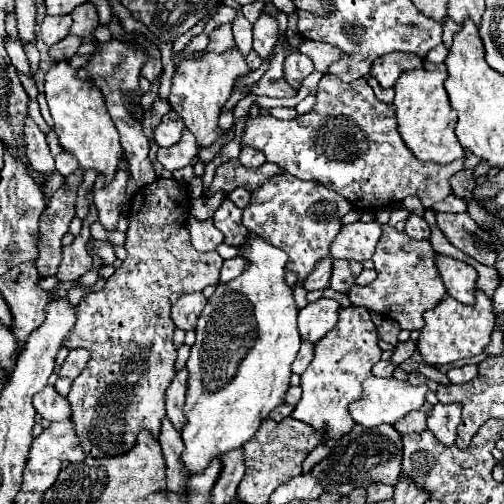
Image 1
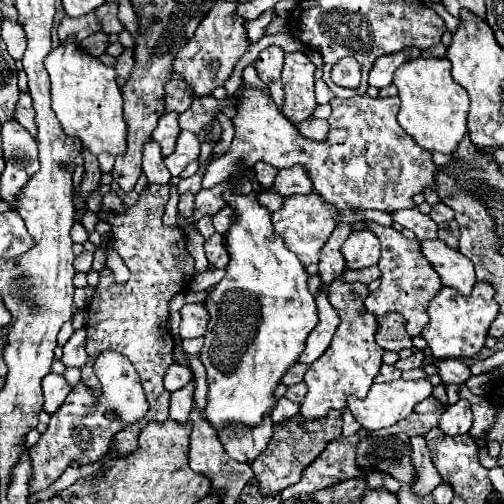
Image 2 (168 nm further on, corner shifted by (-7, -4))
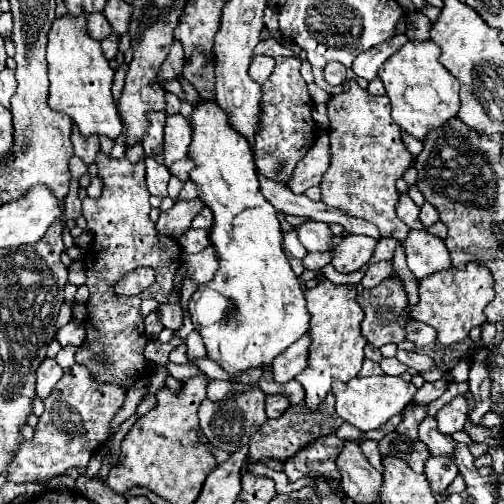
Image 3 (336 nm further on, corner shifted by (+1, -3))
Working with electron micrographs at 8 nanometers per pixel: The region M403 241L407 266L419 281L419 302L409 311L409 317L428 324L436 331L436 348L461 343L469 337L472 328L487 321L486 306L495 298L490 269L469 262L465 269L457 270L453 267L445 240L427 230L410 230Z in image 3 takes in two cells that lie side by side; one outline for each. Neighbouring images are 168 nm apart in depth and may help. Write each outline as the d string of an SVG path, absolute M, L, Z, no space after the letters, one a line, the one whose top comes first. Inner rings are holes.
M410 230L403 241L407 266L418 281L453 267L445 240L427 230Z
M469 262L465 269L451 267L443 272L436 272L419 280L419 302L408 315L436 331L436 348L447 348L467 339L472 328L486 323L486 306L495 298L493 286L490 269L476 262Z

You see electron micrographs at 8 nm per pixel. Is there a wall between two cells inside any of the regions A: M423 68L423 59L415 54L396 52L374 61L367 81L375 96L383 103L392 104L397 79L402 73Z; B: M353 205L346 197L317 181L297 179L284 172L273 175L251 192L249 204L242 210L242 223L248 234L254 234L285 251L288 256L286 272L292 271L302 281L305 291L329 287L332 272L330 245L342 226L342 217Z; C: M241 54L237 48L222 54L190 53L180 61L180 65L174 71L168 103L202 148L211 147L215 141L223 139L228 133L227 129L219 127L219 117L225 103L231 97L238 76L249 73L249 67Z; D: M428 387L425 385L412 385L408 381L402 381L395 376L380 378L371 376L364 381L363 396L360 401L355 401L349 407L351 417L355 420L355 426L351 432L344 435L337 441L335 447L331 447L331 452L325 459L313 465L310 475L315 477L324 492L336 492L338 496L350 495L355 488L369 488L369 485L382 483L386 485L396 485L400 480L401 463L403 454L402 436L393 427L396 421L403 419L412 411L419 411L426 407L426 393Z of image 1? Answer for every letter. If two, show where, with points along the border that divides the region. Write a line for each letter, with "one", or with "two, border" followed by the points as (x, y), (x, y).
A: two, border (370, 76), (382, 86), (392, 88)
B: two, border (329, 257), (327, 256), (319, 260), (315, 268), (302, 281)
C: one
D: two, border (355, 424), (372, 427), (387, 423), (392, 426)

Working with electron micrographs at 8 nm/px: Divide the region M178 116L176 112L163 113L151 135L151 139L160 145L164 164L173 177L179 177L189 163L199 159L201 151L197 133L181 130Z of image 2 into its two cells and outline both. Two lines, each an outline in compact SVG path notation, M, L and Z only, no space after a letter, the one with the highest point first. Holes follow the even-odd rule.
M165 112L158 120L158 126L152 132L151 139L160 145L163 158L170 156L176 145L176 138L181 131L178 123L179 114Z
M181 130L176 138L173 153L164 158L164 164L173 177L179 177L189 163L199 159L201 143L197 133L189 130Z

